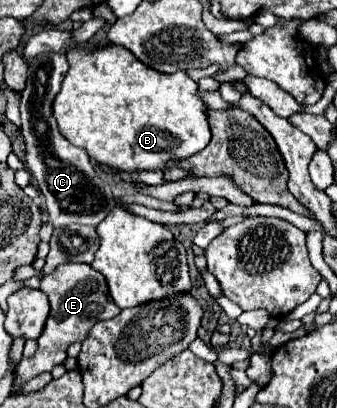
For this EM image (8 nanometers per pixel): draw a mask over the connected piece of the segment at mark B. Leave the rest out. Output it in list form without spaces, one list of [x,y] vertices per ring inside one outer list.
[[[109,46],[87,52],[83,48],[75,48],[67,52],[69,72],[61,84],[61,92],[55,98],[53,112],[61,134],[79,148],[85,148],[87,154],[99,164],[123,170],[165,170],[169,162],[187,160],[189,156],[203,150],[211,140],[207,104],[199,96],[199,86],[185,72],[163,74],[157,70],[149,70],[141,64],[127,48]]]

